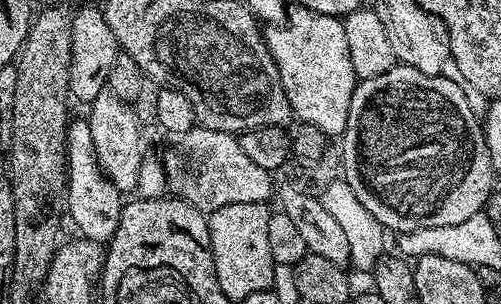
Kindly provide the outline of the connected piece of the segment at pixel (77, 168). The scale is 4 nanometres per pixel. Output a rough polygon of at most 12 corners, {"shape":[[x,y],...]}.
{"shape":[[86,117],[67,128],[65,214],[110,243],[124,195],[99,167]]}

